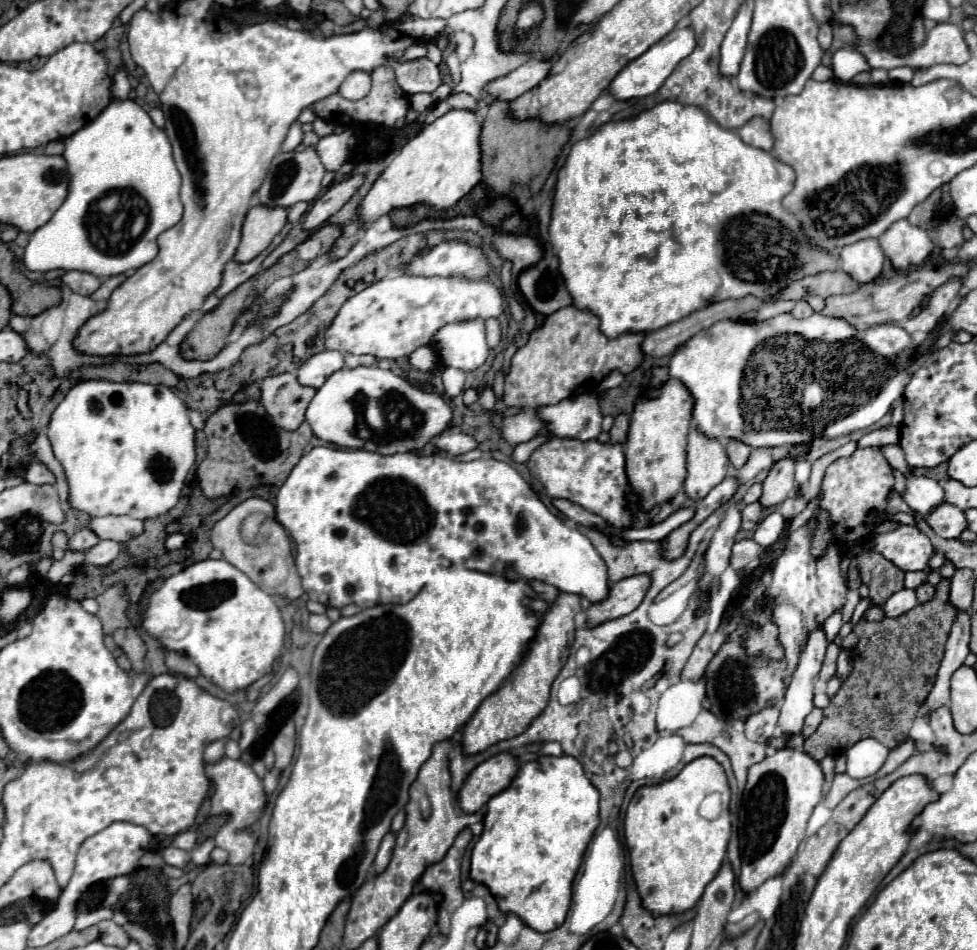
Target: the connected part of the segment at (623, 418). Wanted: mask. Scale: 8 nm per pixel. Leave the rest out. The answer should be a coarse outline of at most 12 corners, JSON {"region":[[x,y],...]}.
{"region":[[618,415],[610,429],[610,443],[628,437],[628,415]]}

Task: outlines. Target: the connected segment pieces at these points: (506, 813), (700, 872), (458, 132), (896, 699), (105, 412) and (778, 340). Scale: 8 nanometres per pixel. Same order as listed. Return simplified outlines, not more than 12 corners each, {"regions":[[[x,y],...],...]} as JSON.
{"regions":[[[542,755],[488,801],[472,881],[562,925],[598,827],[578,759]],[[724,769],[640,787],[624,835],[642,907],[692,909],[732,833]],[[452,109],[402,147],[360,205],[456,205],[482,179],[478,115]],[[958,611],[858,623],[854,671],[804,751],[904,743]],[[82,381],[48,435],[90,517],[150,519],[196,461],[164,385]],[[718,321],[668,369],[752,449],[866,429],[920,367],[896,323]]]}

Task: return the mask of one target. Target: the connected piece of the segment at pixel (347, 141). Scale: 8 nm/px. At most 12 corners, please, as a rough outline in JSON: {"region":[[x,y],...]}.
{"region":[[354,133],[322,137],[316,153],[328,171],[338,171],[354,147]]}

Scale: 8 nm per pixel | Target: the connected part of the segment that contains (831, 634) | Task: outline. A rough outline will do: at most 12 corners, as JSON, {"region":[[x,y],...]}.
{"region":[[840,611],[830,615],[824,623],[826,639],[834,641],[840,627]]}

